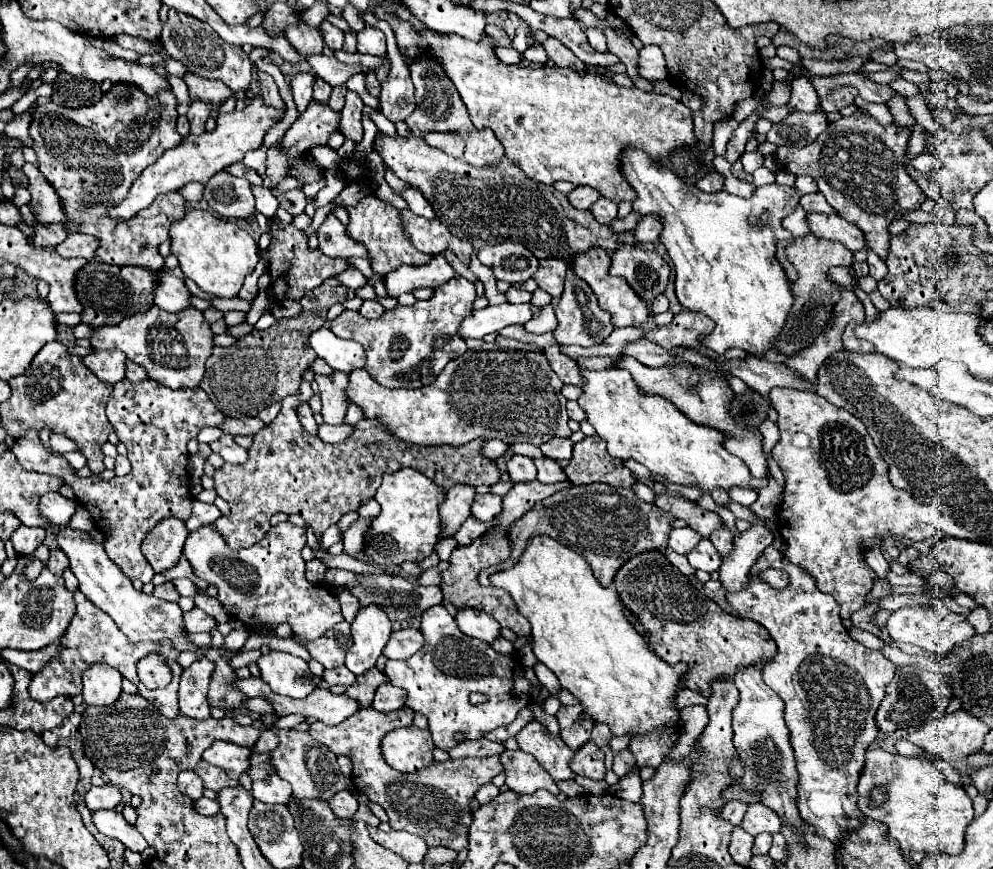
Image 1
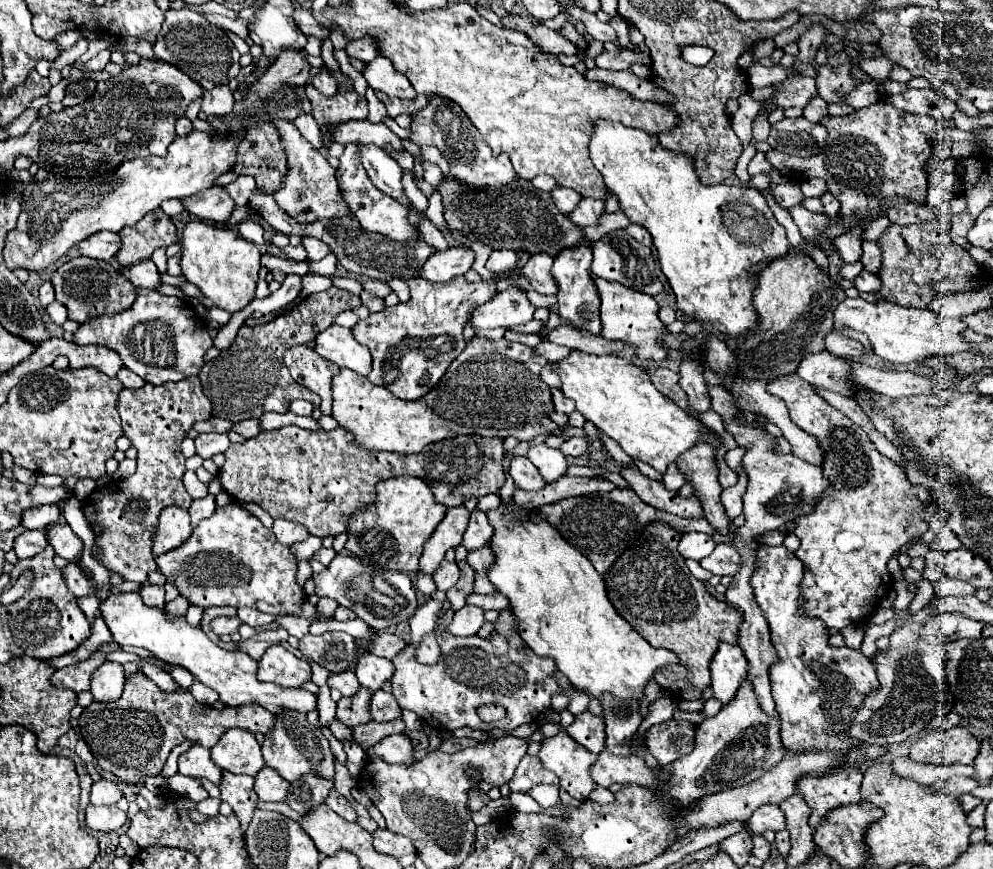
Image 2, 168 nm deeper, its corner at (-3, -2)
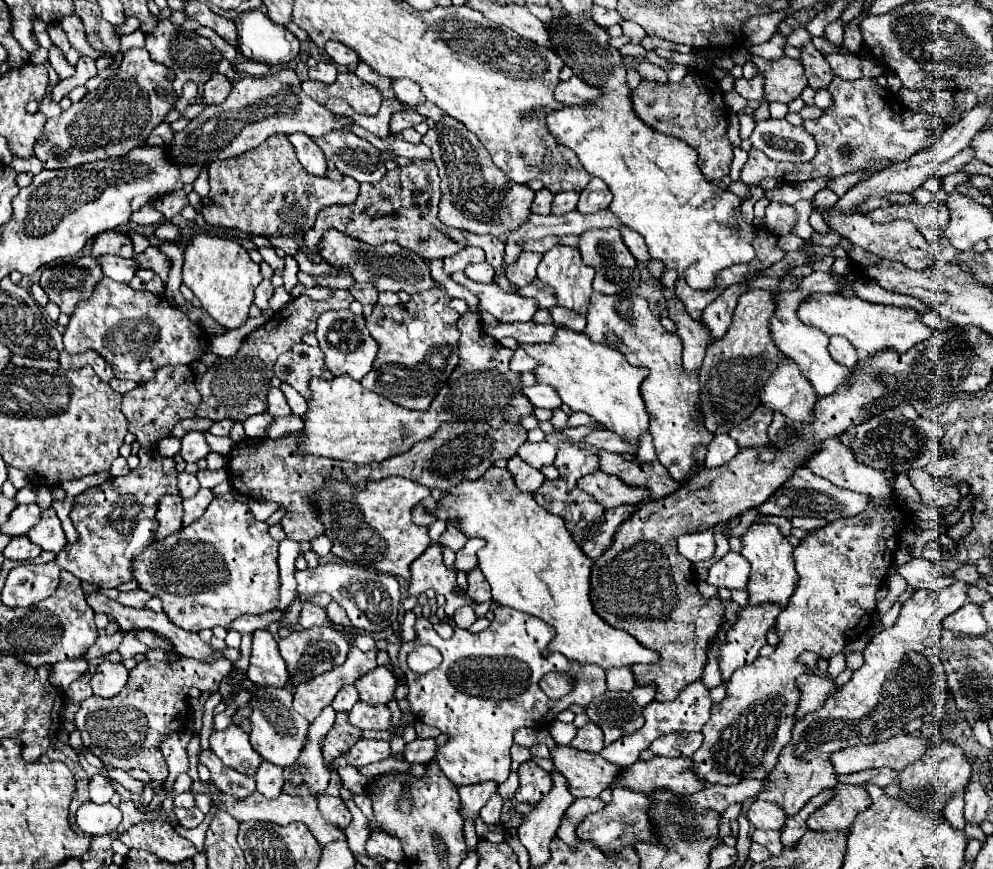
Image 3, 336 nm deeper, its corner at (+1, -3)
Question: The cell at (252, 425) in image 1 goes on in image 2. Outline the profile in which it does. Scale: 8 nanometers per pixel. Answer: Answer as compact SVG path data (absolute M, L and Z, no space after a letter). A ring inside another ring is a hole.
M210 418L208 422L200 422L198 426L196 426L196 430L198 432L230 432L232 430L232 422L228 422L228 420L222 420L222 418Z

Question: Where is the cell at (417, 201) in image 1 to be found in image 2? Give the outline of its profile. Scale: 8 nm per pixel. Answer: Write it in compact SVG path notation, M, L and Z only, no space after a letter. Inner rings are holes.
M362 146L360 158L374 186L378 186L384 194L392 196L396 202L412 206L402 186L402 168L392 156L388 156L384 150L378 150L376 146Z

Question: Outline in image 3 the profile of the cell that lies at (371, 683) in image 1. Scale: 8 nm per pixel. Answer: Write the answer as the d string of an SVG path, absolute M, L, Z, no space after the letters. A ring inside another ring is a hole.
M336 713L336 723L330 729L330 735L326 735L326 743L324 743L324 763L332 763L334 759L338 759L340 755L348 753L350 747L360 739L362 731L358 731L358 727L352 727L346 719L346 713Z

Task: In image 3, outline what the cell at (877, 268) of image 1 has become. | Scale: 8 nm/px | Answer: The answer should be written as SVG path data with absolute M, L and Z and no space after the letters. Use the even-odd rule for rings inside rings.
M814 271L812 275L804 277L798 287L794 291L784 291L780 295L774 297L774 313L770 317L770 333L772 333L772 339L776 343L776 347L792 357L798 365L800 365L800 371L804 373L804 377L814 385L816 393L820 397L826 397L826 395L832 395L852 373L852 369L848 367L842 367L834 361L830 361L830 353L826 351L828 347L828 339L822 337L822 331L816 329L816 327L808 327L804 325L796 315L794 311L798 309L798 303L802 303L806 297L818 293L820 289L830 289L830 293L836 293L838 291L838 285L836 281L830 277L830 273L822 273L822 271Z

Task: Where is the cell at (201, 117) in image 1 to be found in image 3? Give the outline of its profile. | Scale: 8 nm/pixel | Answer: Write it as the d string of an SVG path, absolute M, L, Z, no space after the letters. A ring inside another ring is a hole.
M216 73L202 85L202 91L204 91L204 99L208 105L222 103L228 97L228 93L232 91L232 81L226 75Z

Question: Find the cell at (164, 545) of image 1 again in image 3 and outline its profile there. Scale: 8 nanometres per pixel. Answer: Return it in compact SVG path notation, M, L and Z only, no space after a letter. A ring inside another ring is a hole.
M164 495L164 499L160 499L156 521L158 521L158 529L156 529L158 539L164 539L166 535L182 529L182 499L180 499L180 495Z

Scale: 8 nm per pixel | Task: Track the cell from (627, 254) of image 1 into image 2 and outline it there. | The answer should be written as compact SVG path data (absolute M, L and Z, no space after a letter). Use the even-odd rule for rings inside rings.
M614 230L602 236L598 242L594 242L592 252L594 252L592 272L596 276L610 280L610 282L622 282L624 286L630 286L632 290L644 292L648 296L656 296L662 292L664 286L656 274L656 262L652 258L652 250L648 246L642 246L634 238L630 238L624 230Z

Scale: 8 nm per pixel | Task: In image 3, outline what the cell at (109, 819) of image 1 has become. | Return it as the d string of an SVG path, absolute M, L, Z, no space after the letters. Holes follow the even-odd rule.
M86 801L76 811L76 823L88 835L112 833L120 825L120 819L122 819L120 809L110 803L96 805L92 801Z

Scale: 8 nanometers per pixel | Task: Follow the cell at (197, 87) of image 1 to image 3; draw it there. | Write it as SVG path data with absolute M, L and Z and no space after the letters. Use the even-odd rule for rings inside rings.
M128 49L110 79L96 91L86 93L82 101L74 103L58 117L46 121L42 139L34 145L36 157L42 159L46 169L64 169L110 157L124 157L134 147L142 147L150 131L162 123L176 103L166 71L168 67L152 61L146 49Z

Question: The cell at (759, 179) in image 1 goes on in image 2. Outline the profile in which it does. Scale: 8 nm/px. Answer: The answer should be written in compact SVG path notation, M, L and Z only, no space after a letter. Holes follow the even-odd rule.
M784 182L784 184L768 184L768 188L766 188L774 198L776 198L776 202L780 204L780 206L784 206L784 208L790 208L790 206L794 206L794 204L798 204L802 198L804 198L804 194L800 192L800 186L798 184L794 184L794 182Z

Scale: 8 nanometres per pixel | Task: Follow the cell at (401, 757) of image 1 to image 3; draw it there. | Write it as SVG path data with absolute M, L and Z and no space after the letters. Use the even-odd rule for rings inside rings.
M360 739L350 751L348 751L348 765L352 767L364 767L368 763L382 761L390 755L388 741L376 741L376 739Z

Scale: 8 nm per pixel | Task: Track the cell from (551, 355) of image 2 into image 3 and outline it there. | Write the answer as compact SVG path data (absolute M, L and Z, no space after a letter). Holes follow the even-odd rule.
M518 347L510 359L510 369L514 373L526 373L526 371L532 371L534 369L534 359L530 359L526 355L526 351L522 351L522 347Z

